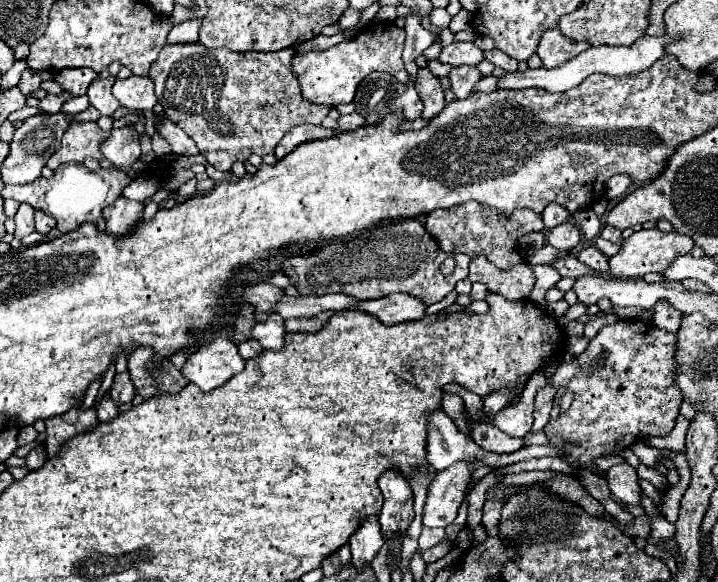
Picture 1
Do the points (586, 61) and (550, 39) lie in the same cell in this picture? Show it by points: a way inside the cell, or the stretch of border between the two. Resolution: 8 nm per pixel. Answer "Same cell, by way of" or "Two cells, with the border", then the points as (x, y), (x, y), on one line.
Two cells, with the border (543, 67), (548, 69), (557, 68), (558, 65), (565, 64), (566, 61), (572, 60), (590, 47)

